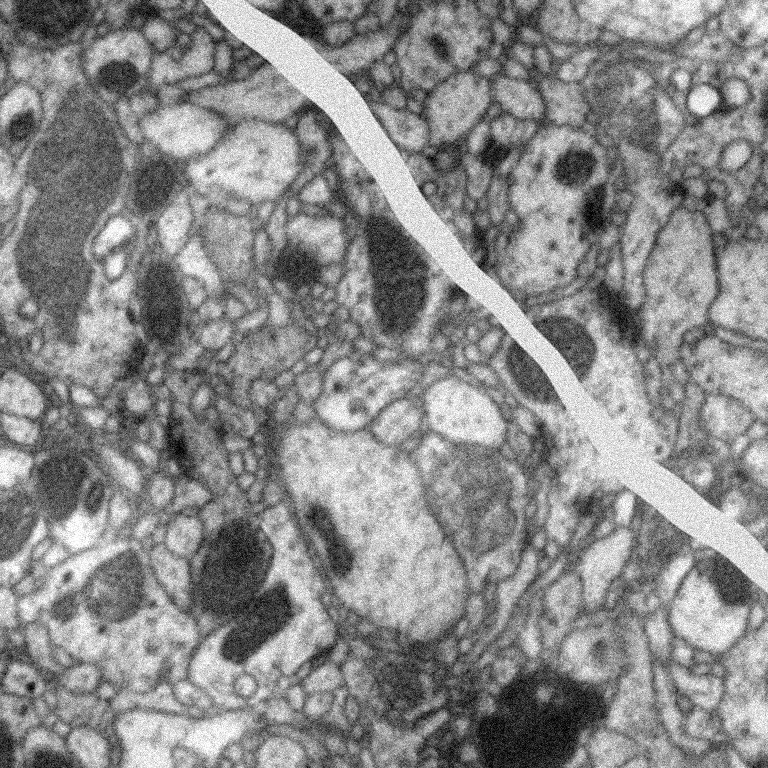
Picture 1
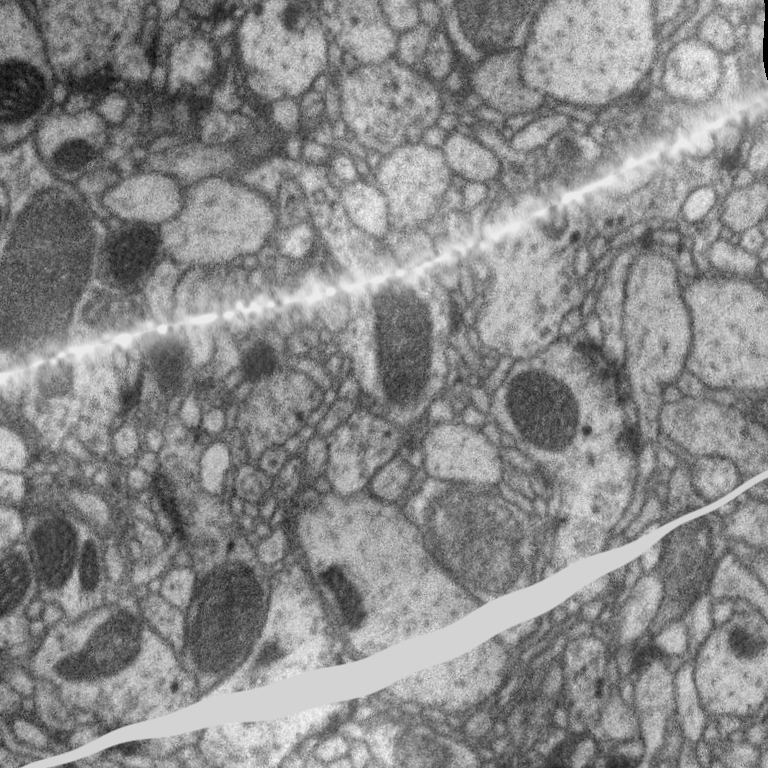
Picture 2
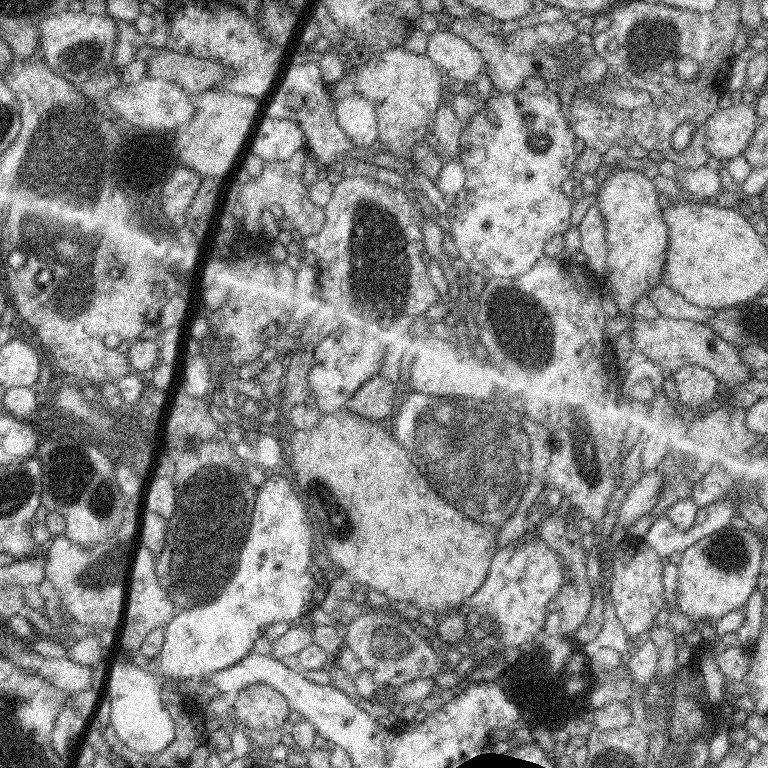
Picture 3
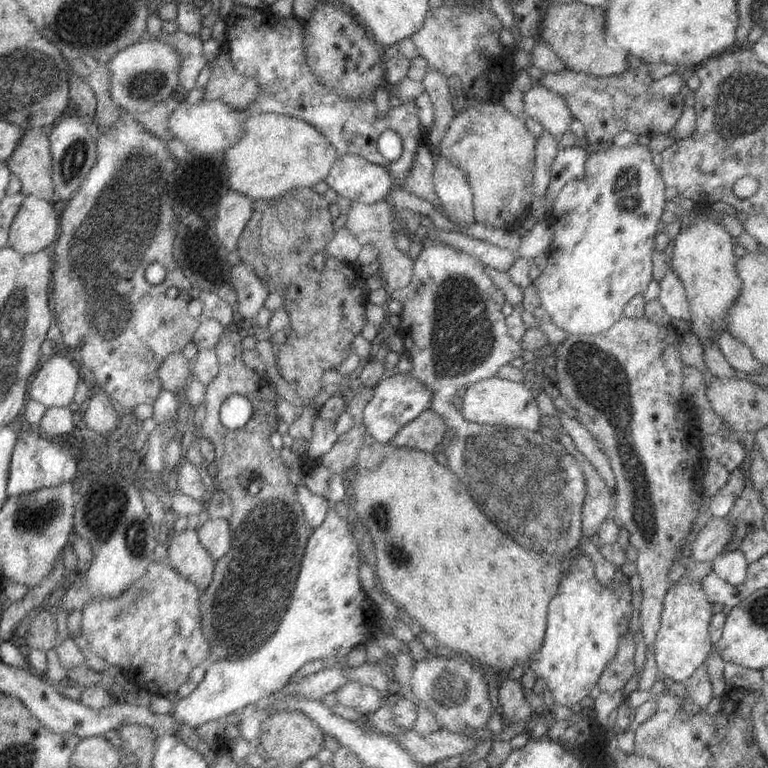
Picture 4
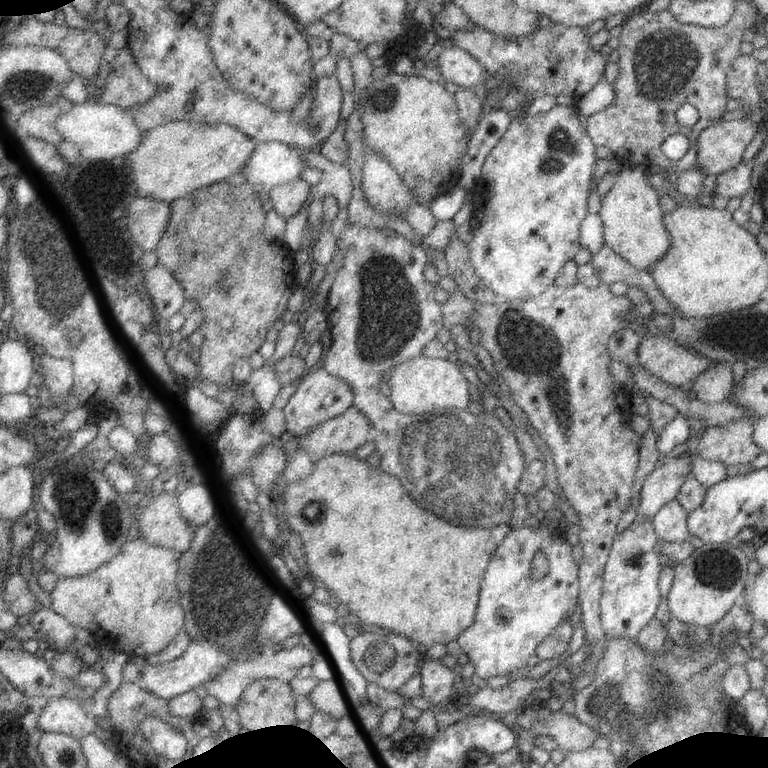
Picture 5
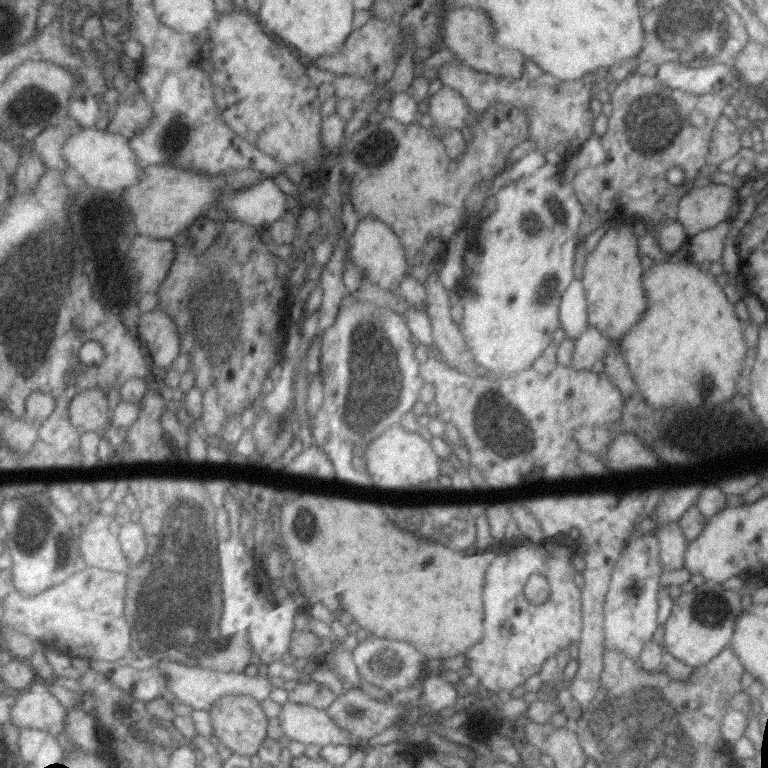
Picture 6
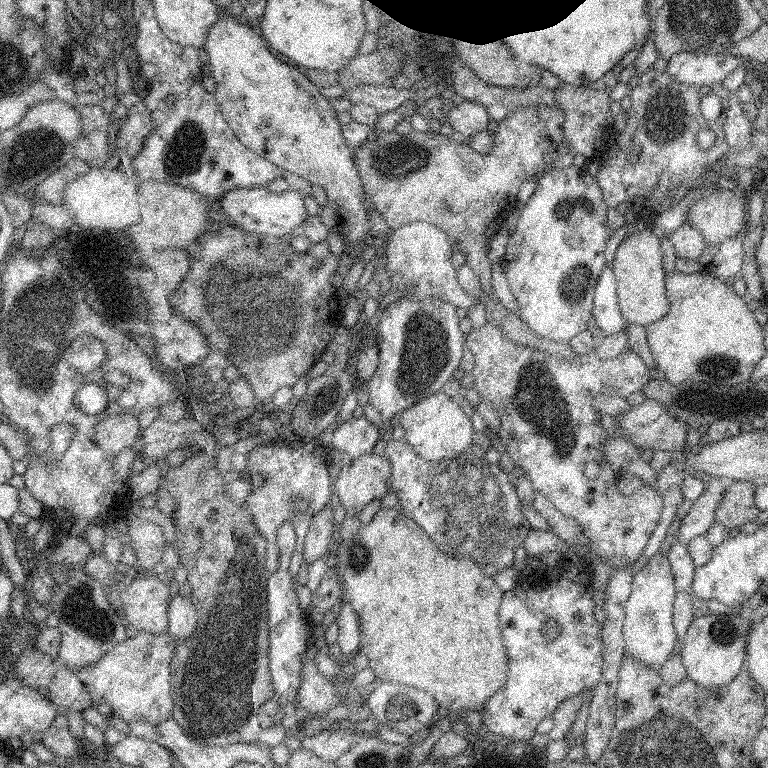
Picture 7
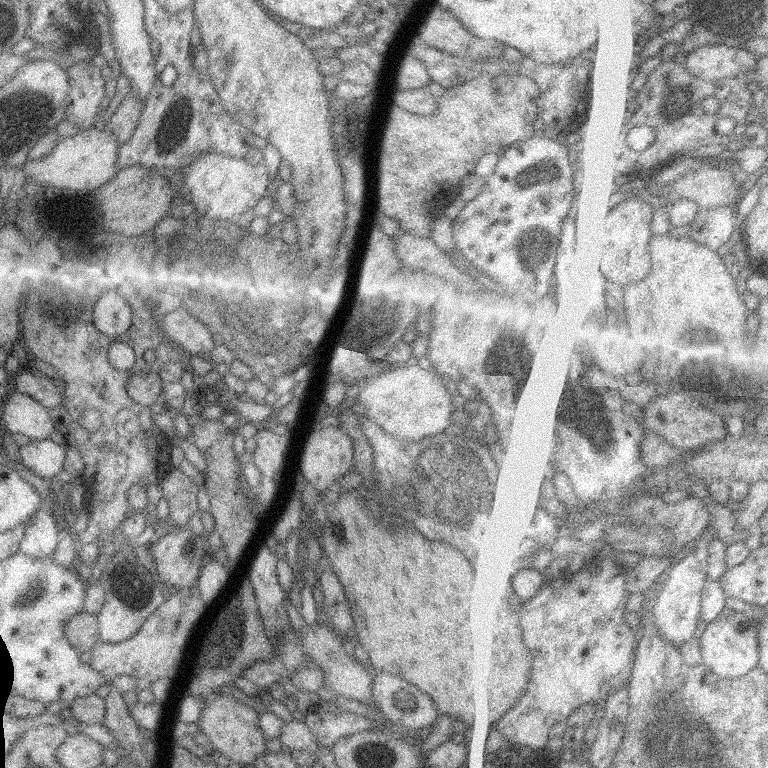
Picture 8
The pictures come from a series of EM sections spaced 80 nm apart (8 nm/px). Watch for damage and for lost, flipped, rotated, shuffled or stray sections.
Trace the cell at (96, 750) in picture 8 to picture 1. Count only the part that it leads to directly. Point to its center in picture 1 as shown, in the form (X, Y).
(91, 746)

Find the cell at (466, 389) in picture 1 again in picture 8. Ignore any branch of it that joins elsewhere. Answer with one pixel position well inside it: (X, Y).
(409, 403)

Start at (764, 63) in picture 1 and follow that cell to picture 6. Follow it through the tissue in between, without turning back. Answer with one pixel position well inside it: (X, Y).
(649, 133)

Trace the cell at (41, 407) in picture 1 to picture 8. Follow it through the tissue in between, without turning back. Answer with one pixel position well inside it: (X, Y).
(29, 418)

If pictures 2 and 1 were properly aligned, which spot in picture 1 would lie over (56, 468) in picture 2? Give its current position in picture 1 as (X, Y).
(65, 418)

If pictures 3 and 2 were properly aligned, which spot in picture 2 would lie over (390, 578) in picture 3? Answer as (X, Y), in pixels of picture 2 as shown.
(414, 687)

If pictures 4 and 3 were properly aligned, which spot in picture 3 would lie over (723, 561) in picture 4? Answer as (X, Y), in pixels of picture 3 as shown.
(671, 504)

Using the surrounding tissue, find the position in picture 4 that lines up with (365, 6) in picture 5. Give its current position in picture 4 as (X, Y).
(447, 32)

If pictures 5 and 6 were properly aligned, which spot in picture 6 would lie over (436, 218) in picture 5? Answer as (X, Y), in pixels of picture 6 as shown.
(425, 284)

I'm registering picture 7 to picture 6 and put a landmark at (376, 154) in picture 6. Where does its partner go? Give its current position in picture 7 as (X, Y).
(408, 163)

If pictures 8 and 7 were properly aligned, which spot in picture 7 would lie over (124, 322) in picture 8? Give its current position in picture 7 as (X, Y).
(97, 362)

